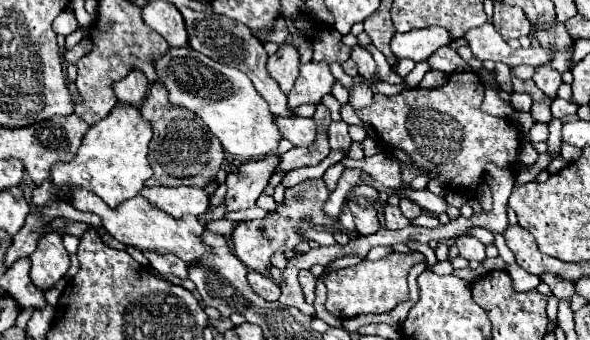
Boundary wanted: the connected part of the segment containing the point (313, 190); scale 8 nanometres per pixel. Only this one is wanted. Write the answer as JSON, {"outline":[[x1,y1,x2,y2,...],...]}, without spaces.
{"outline":[[315,178,315,180,305,180,293,188,285,188,285,198,283,202,277,204,277,210,269,212,263,220,247,220,247,222,237,222,233,234,231,234,231,242,233,242,233,250,235,256,251,270,261,272,265,276,269,276,271,270,271,256,275,252,291,252,295,250,297,244,301,244,303,238,303,230,313,228,313,226,323,226,323,228,335,228,339,224,339,218,329,218,323,212,323,206,329,198,329,188,325,184,323,178]]}

